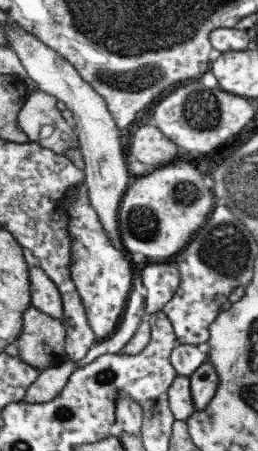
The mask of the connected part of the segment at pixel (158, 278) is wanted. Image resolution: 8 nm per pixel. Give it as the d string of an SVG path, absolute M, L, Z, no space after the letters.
M169 263L145 266L141 270L141 284L145 288L144 305L147 313L161 311L179 284L178 269Z

